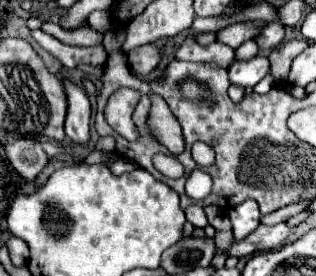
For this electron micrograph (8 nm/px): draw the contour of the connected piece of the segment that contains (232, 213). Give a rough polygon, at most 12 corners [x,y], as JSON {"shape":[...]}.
{"shape":[[246,200],[229,211],[234,238],[246,238],[260,224],[260,210]]}

